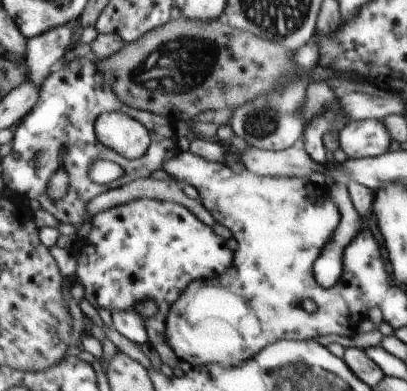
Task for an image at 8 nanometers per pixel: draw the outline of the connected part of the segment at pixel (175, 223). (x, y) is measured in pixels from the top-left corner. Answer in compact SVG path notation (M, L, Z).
M138 198L130 203L113 207L100 212L91 221L91 228L84 236L84 240L78 240L70 251L78 259L79 267L75 280L84 287L84 298L95 309L108 309L111 313L117 311L142 310L148 300L156 300L159 312L147 319L145 326L150 333L150 341L160 351L160 357L170 368L178 367L181 359L179 355L167 344L167 321L171 307L179 300L184 289L196 281L196 279L210 279L216 275L222 275L232 263L234 253L223 239L206 225L200 218L192 213L191 209L176 202L155 200L152 198Z

